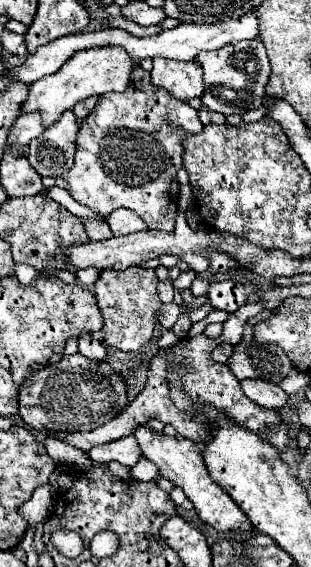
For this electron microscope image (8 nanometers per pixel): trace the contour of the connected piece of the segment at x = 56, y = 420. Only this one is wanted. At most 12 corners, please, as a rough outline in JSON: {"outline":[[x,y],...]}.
{"outline":[[76,352],[30,374],[18,414],[48,434],[88,432],[128,404],[106,360]]}

